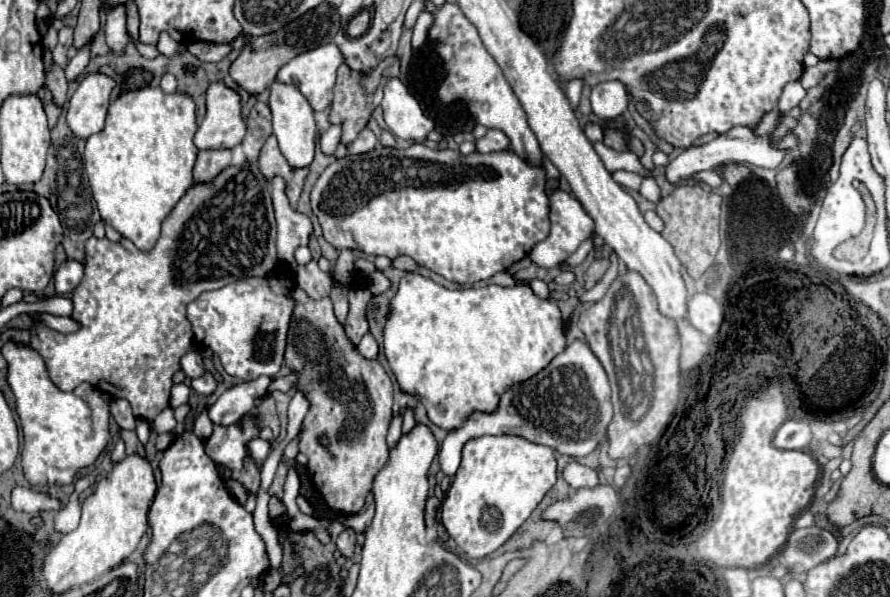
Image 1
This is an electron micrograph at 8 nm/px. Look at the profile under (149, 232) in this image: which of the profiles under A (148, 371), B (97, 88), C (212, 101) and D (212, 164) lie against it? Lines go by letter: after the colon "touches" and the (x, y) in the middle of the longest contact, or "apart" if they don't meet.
A: touches (160, 228)
B: touches (104, 122)
C: touches (193, 138)
D: touches (193, 166)

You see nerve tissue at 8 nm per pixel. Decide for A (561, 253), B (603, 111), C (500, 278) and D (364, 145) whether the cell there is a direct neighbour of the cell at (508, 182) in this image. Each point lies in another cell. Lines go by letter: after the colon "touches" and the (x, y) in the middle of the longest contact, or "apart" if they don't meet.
A: touches (549, 229)
B: apart
C: touches (489, 277)
D: touches (364, 152)

